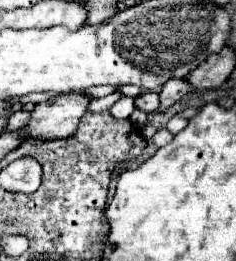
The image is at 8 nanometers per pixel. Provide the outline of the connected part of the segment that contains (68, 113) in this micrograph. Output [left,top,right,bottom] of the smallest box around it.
[27,92,89,139]

